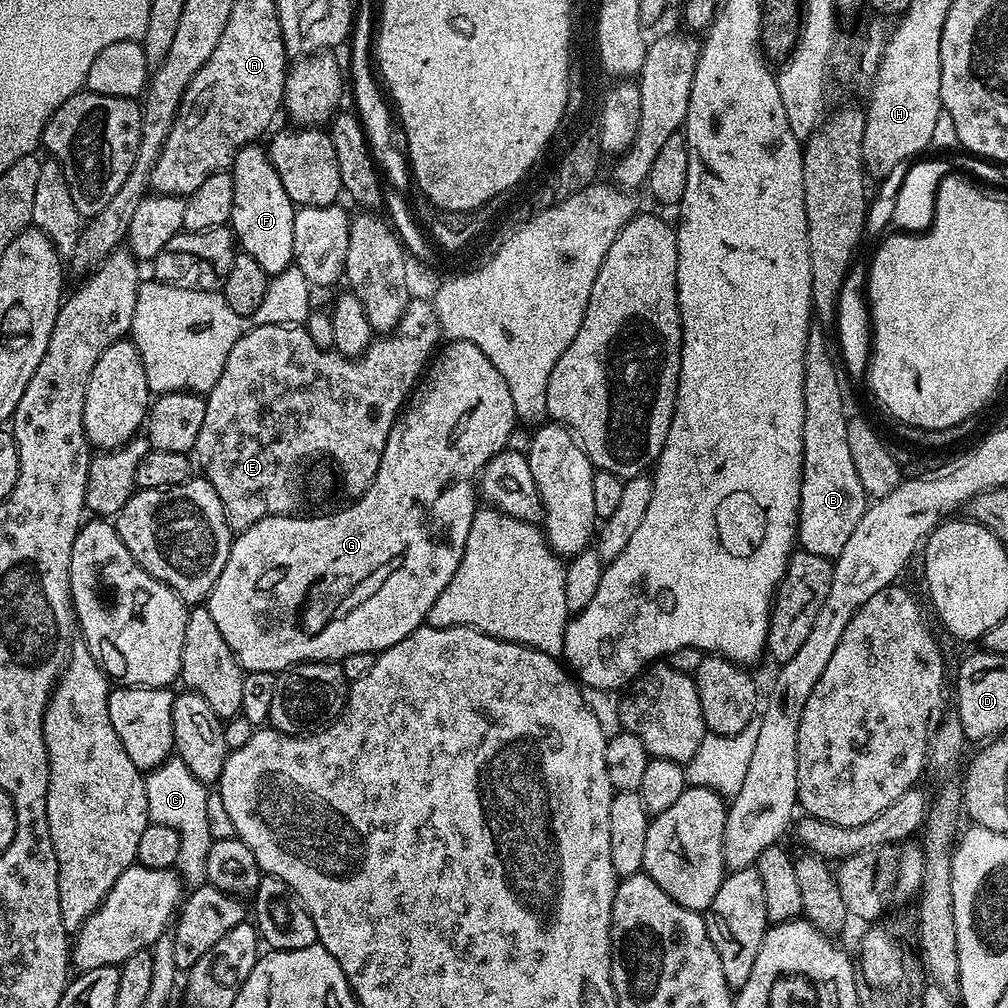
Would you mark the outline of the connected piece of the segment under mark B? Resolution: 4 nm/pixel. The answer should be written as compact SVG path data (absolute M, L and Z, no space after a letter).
M820 326L809 327L806 354L804 355L804 421L802 422L802 482L800 483L800 523L798 544L803 551L835 558L842 554L842 546L854 534L854 526L862 522L862 514L867 510L870 498L864 493L858 470L854 470L854 458L850 455L850 442L846 442L848 416L844 412L844 392L840 389L841 369L837 361L832 361L834 352L828 349L828 340Z

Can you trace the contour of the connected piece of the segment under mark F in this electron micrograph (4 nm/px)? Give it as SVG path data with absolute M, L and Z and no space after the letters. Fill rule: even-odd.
M259 143L247 144L234 158L230 173L233 178L233 212L230 227L239 251L258 262L269 277L293 267L294 214L297 205L282 187L282 178L274 170L267 151Z

